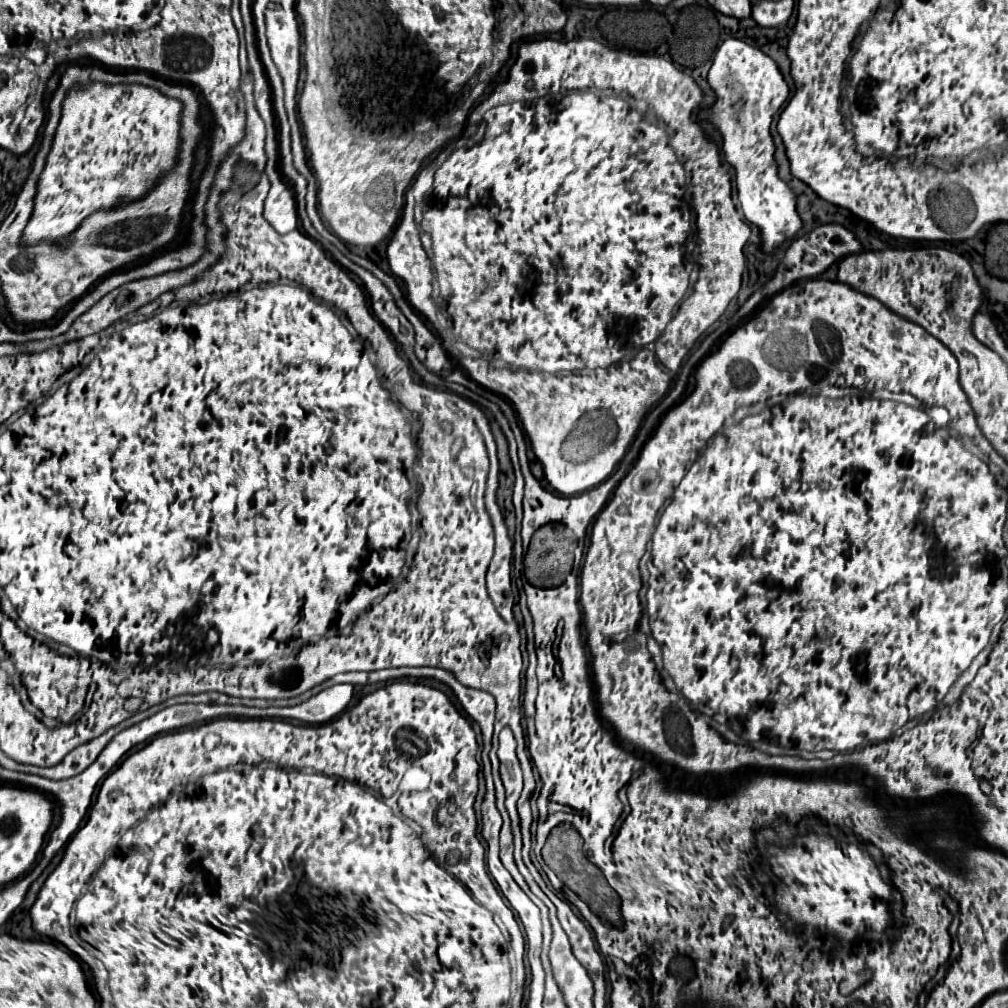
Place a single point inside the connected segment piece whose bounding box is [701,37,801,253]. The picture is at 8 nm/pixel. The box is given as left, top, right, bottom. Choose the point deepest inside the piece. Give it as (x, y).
(750, 89)

